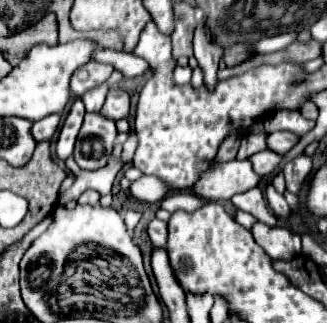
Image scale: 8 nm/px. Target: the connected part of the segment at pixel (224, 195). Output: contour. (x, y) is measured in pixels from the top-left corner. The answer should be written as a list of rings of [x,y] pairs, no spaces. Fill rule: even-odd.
[[[211,160],[209,166],[197,176],[191,192],[203,200],[225,202],[239,192],[247,192],[255,188],[259,176],[253,172],[249,160],[229,160],[229,162],[215,162]]]

